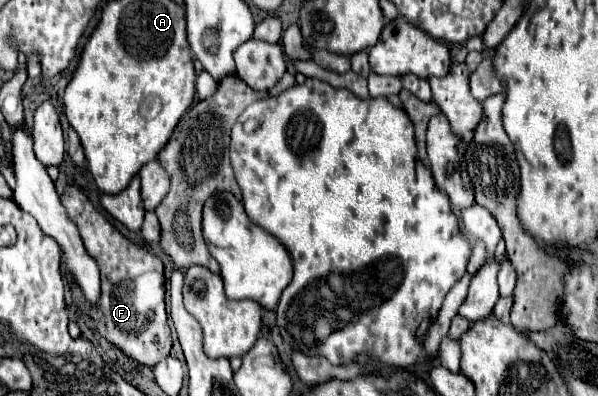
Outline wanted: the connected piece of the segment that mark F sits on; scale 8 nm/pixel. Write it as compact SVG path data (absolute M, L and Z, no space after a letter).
M68 186L62 194L62 206L66 208L70 220L76 224L82 242L86 246L86 252L98 262L100 274L102 274L102 302L96 310L88 306L80 306L80 310L88 310L88 316L98 322L100 336L104 336L112 346L120 348L128 358L154 366L162 356L166 356L172 348L172 330L168 324L168 314L166 314L166 304L164 304L164 266L160 258L154 254L140 250L136 244L132 244L126 236L122 236L88 200L88 196L78 188L78 186Z

